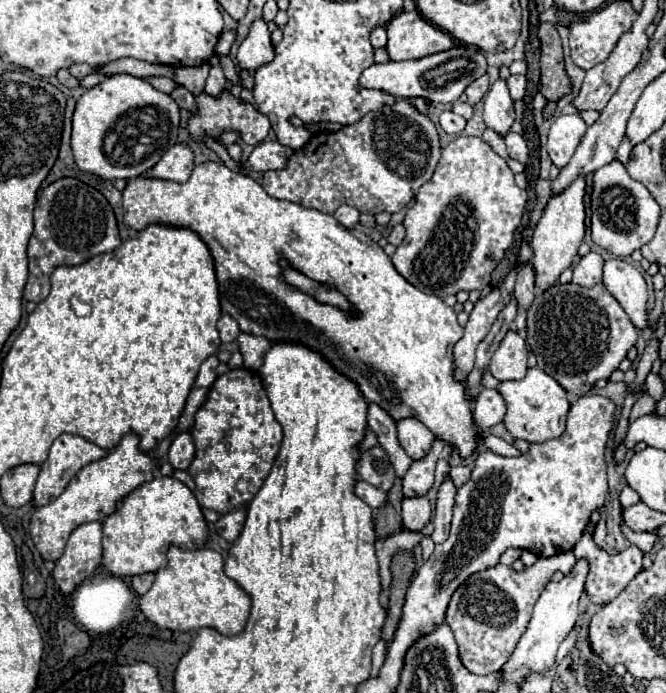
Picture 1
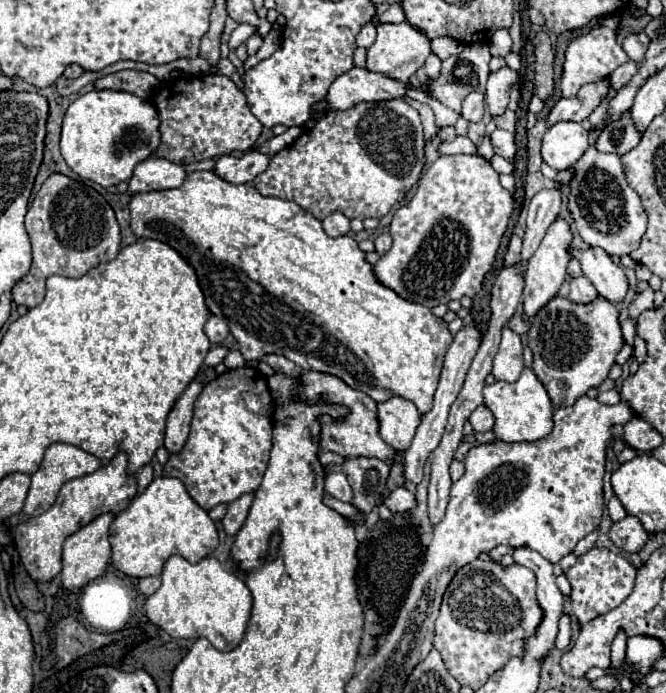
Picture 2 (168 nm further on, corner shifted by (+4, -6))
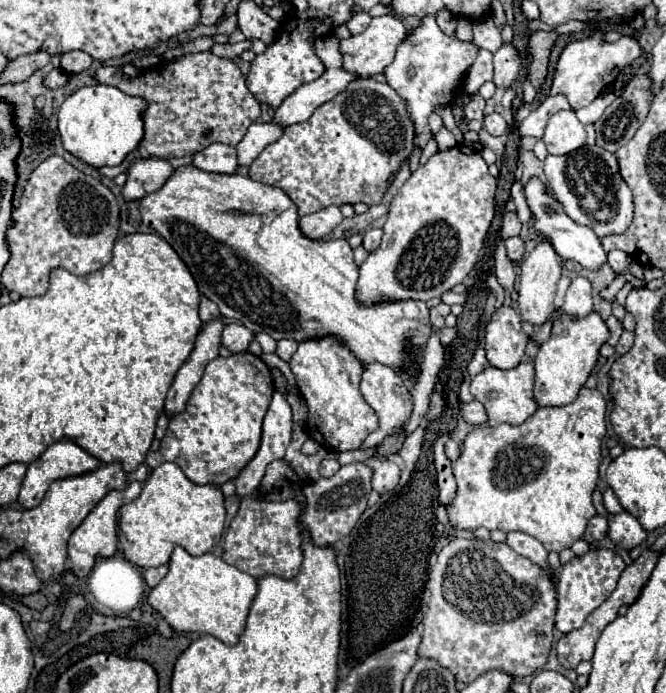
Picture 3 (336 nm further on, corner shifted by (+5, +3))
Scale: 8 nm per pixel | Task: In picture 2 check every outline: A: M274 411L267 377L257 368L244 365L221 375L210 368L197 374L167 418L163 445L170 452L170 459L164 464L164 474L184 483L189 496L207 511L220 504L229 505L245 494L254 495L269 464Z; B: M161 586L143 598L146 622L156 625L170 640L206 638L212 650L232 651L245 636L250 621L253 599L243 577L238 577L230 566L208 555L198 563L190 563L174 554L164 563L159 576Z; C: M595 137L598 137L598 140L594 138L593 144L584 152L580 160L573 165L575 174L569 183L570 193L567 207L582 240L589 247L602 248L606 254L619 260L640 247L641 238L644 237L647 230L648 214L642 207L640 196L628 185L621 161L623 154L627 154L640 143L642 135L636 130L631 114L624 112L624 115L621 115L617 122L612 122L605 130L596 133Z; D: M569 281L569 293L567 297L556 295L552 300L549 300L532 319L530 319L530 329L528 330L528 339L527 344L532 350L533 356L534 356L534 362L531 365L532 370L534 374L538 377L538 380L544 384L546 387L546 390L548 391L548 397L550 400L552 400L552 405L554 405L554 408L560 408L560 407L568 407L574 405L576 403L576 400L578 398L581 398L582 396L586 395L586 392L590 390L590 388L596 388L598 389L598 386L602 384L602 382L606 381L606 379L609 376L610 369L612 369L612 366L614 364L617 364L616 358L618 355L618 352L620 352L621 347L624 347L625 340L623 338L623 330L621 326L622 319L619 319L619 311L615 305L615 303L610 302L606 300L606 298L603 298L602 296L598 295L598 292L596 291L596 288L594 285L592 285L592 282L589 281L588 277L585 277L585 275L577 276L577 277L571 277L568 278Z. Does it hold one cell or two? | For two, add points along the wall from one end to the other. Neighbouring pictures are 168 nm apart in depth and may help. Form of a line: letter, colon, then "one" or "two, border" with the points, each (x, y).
A: two, border (217, 377), (214, 377), (200, 390), (193, 403), (187, 440), (177, 454), (170, 455)
B: one
C: two, border (593, 143), (600, 151), (617, 153), (620, 156)
D: two, border (598, 295), (585, 303), (574, 302), (567, 297)

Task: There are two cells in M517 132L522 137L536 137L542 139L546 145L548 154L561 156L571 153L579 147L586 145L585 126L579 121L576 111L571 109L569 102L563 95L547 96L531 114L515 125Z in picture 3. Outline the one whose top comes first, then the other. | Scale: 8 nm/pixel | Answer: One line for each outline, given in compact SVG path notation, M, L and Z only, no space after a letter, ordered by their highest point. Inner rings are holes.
M563 95L547 96L545 101L534 111L531 111L531 114L521 123L515 125L515 128L520 133L520 138L529 136L536 137L537 140L542 139L549 118L553 114L566 109L571 109L566 97L563 97Z
M573 109L561 110L552 115L546 124L542 140L548 154L561 156L586 145L585 126Z

